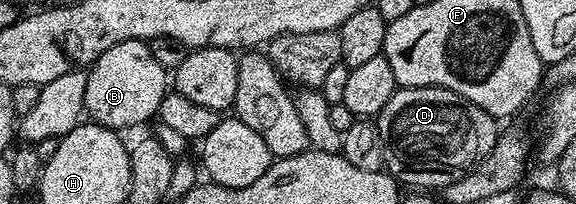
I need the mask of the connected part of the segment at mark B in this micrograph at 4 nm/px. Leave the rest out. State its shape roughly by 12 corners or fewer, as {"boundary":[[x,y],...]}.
{"boundary":[[150,44],[109,47],[86,70],[85,113],[124,131],[154,118],[169,70]]}

